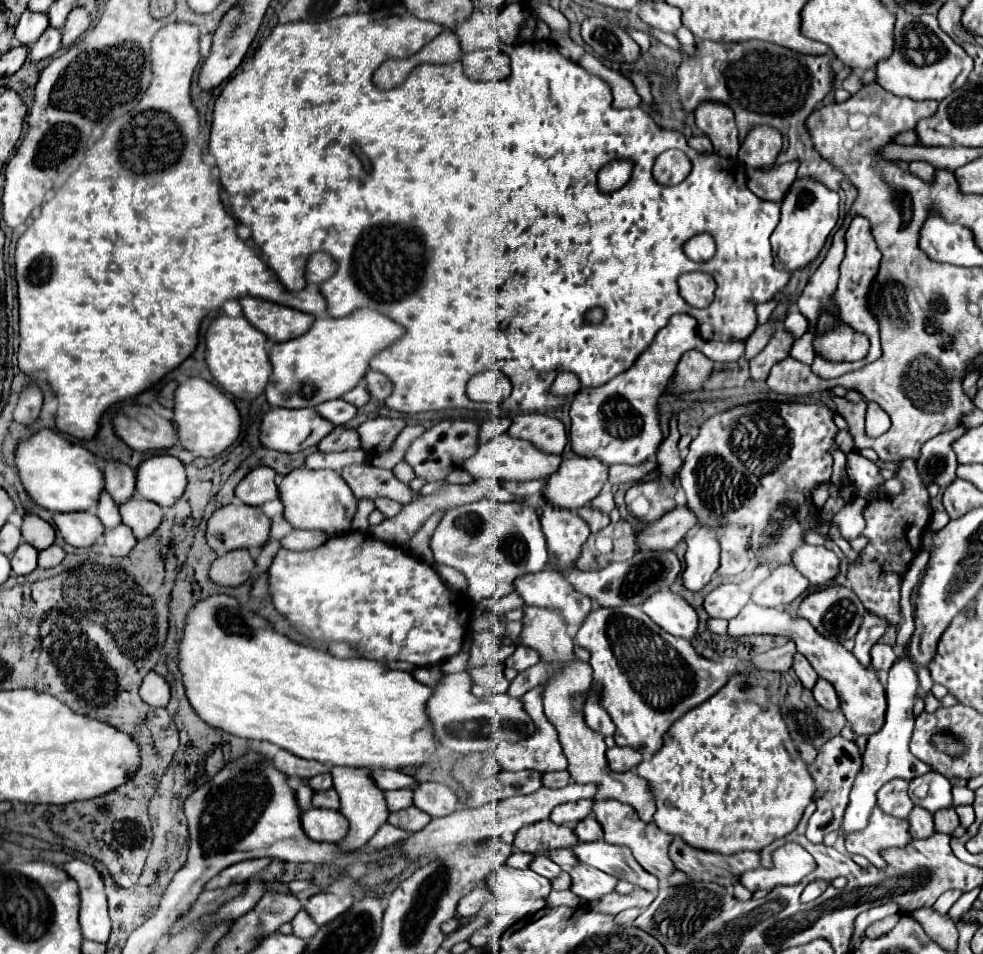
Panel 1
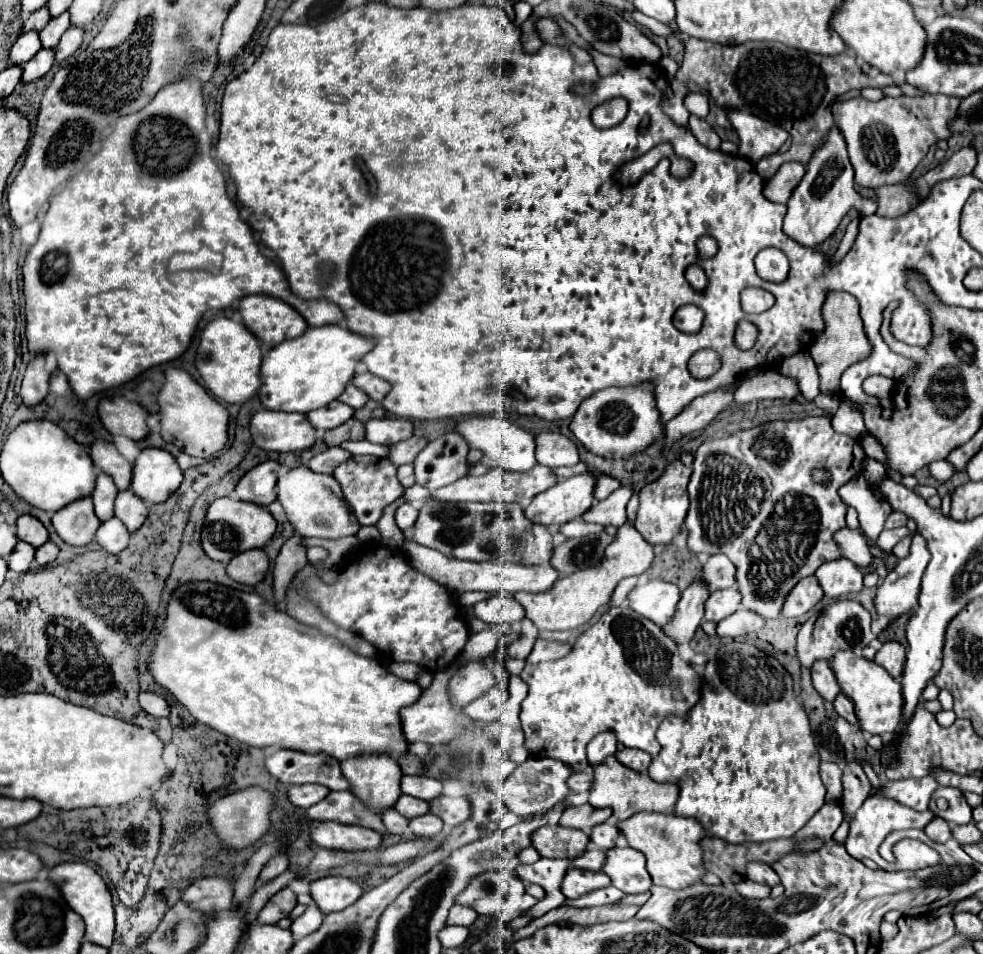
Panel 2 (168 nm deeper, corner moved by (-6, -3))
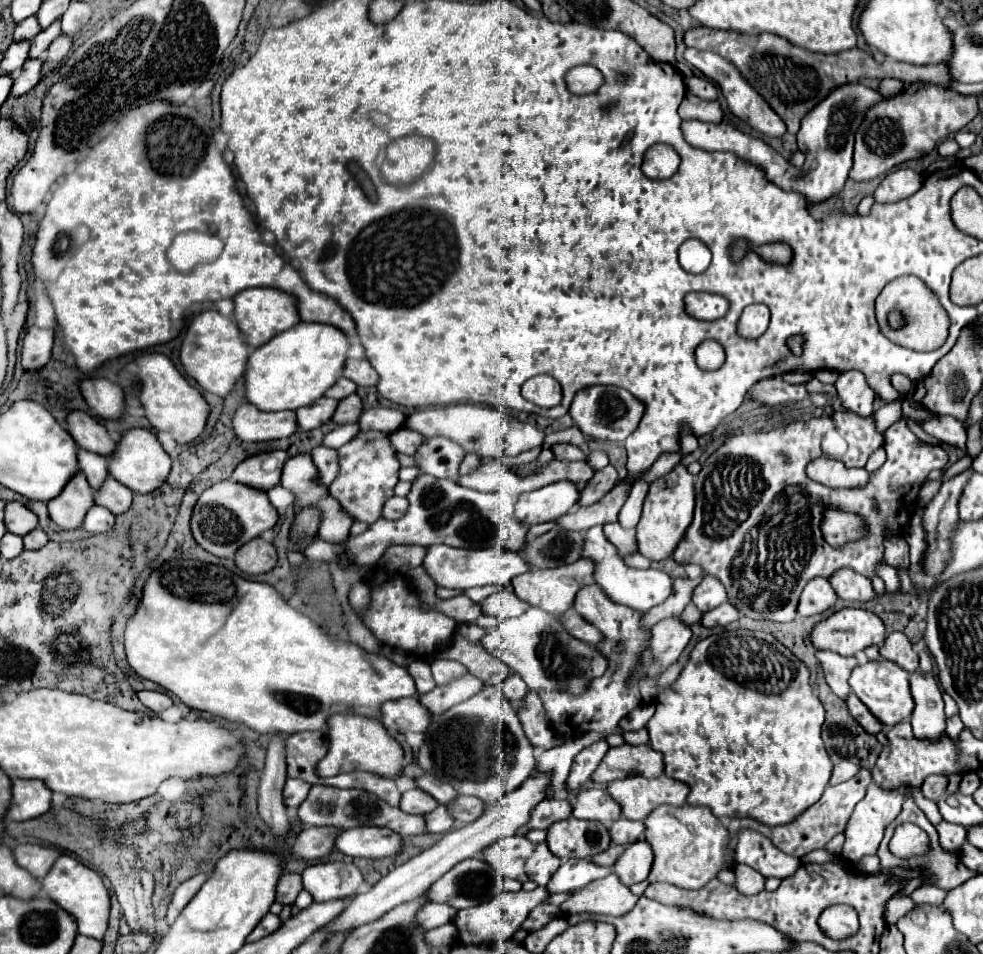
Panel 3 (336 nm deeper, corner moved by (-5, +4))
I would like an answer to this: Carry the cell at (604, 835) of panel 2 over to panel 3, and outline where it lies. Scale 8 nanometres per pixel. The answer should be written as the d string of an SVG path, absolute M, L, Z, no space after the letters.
M620 818L620 820L612 822L612 826L608 828L608 834L610 834L612 842L616 842L616 844L622 844L622 846L632 844L642 834L642 822Z

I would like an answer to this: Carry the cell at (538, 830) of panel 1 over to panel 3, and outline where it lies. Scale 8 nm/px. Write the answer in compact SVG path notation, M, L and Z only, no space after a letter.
M566 818L548 828L546 844L558 858L592 858L610 848L612 840L598 822Z

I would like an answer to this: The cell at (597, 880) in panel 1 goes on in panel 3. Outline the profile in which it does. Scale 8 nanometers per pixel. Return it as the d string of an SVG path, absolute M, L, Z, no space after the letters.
M568 858L562 862L558 872L552 876L548 888L550 892L572 892L572 890L584 888L586 884L594 880L606 878L608 874L610 874L610 868L602 868L594 864L590 858L584 858L584 860Z

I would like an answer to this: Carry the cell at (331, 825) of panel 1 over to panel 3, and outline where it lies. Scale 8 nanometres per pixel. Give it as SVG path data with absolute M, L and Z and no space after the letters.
M358 826L340 830L334 840L334 846L342 854L354 858L384 858L394 856L400 850L402 838L388 828Z

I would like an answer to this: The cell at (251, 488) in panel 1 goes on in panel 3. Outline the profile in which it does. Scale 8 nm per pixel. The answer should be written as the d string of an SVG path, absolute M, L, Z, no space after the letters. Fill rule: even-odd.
M274 450L274 452L262 452L256 456L246 458L244 462L240 462L234 470L234 474L230 476L234 482L238 484L246 484L250 488L268 492L270 488L280 484L280 474L282 474L282 466L288 460L288 454L282 450ZM266 458L276 458L276 468L268 470L264 464Z

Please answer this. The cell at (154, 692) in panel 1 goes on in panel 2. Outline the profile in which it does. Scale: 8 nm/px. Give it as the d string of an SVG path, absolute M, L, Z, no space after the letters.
M141 693L139 695L139 705L143 707L143 711L147 711L153 717L169 717L169 705L161 695Z

